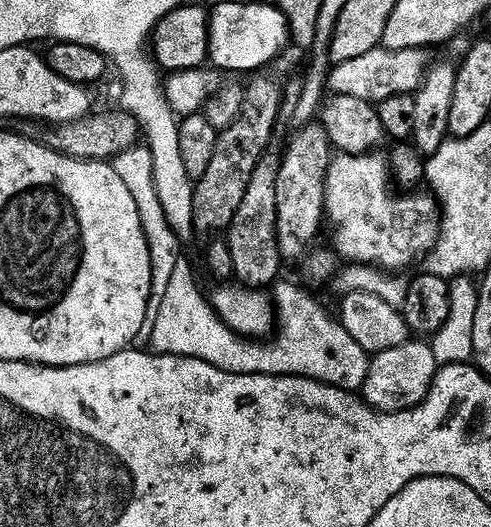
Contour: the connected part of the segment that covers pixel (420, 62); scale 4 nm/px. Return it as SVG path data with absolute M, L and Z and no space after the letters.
M375 47L368 55L360 55L360 59L339 61L330 69L328 88L331 94L352 95L352 99L364 99L377 103L396 95L415 94L422 82L424 70L427 68L427 54L420 49L392 51Z

